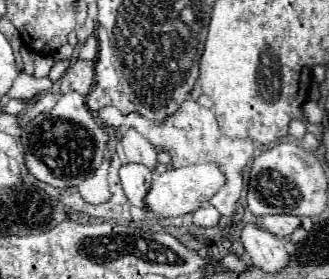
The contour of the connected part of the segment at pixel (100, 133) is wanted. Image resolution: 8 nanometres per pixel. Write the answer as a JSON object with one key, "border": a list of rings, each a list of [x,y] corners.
{"border":[[[68,92],[62,94],[50,114],[36,116],[24,126],[20,142],[26,148],[26,166],[34,178],[56,188],[78,186],[86,176],[94,174],[108,156],[108,130],[92,116],[86,106],[86,96]]]}

